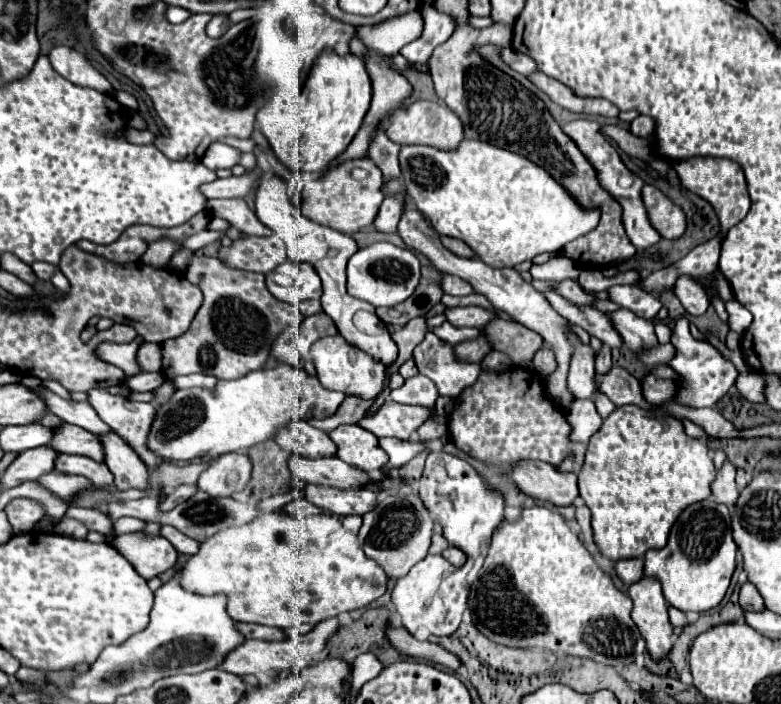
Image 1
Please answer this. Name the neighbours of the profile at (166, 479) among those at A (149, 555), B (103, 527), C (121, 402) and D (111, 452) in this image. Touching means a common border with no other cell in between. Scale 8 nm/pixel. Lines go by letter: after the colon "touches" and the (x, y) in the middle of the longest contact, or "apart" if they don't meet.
A: apart
B: apart
C: touches (157, 465)
D: touches (147, 477)

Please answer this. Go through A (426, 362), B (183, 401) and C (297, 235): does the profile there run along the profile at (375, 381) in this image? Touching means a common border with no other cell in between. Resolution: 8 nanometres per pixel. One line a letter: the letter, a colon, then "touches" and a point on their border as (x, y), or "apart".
A: apart
B: touches (330, 388)
C: touches (361, 349)

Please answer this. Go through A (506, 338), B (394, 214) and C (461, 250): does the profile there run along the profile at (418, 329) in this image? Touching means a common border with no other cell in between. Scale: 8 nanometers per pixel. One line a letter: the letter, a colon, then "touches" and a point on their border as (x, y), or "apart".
A: apart
B: apart
C: apart

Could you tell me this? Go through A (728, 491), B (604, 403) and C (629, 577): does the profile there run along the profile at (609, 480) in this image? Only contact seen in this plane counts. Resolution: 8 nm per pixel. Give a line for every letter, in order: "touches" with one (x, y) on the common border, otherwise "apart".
A: touches (711, 484)
B: touches (609, 414)
C: touches (629, 558)

